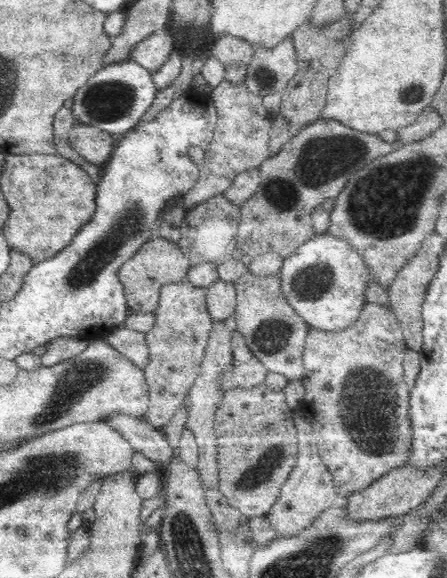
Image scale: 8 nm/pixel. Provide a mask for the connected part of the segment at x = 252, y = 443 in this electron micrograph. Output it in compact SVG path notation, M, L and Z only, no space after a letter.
M265 384L254 388L236 388L220 401L214 417L218 451L218 491L236 508L244 518L263 516L274 507L282 486L289 478L296 464L298 454L298 439L294 426L294 410L287 403L285 391L274 391Z

